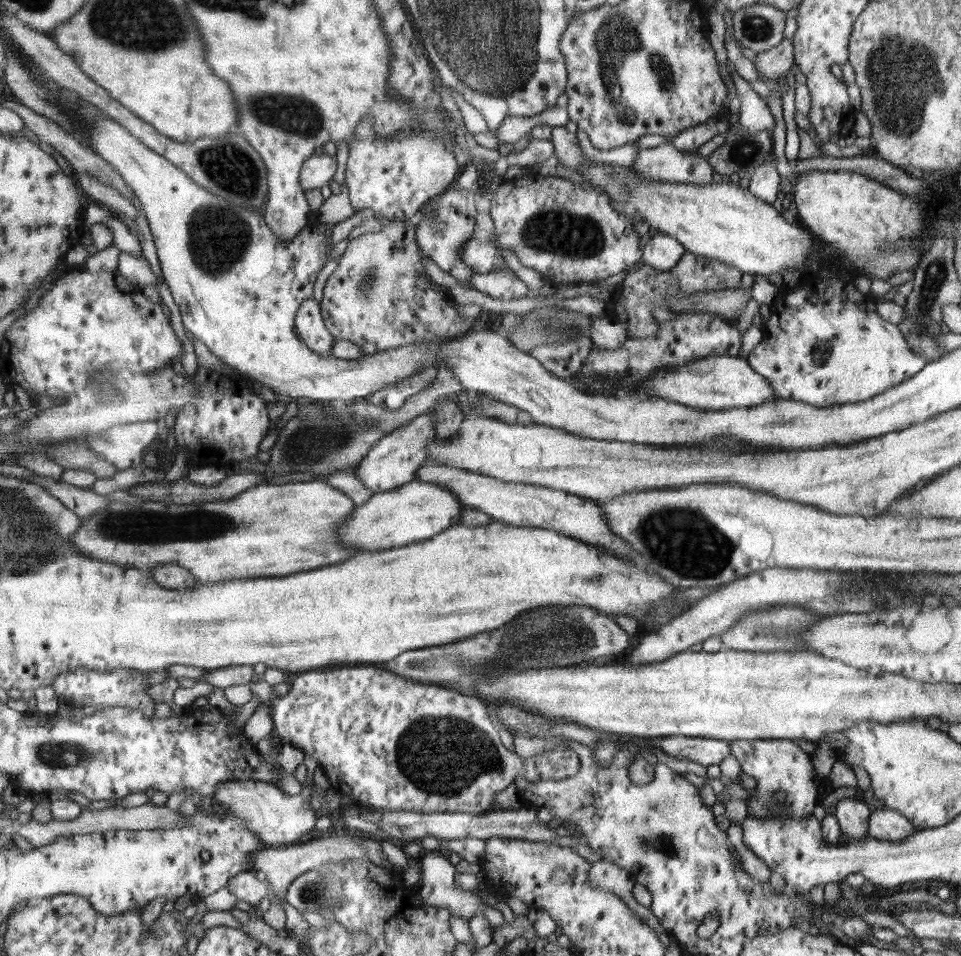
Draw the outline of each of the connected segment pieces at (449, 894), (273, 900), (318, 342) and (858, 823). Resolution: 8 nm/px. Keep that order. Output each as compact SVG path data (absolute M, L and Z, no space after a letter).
M440 849L430 852L423 856L422 872L419 881L416 883L416 891L422 893L421 898L423 904L428 908L442 908L449 909L454 916L460 916L464 920L472 919L478 911L484 912L484 916L489 923L489 926L494 931L496 927L502 926L506 923L503 914L495 907L490 907L482 902L482 899L474 893L474 890L462 890L456 881L456 868L451 861L441 855Z
M348 835L324 836L324 838L310 841L310 843L302 843L301 845L287 846L263 846L254 853L253 868L255 871L264 872L266 882L269 884L268 909L264 913L264 922L273 929L280 930L285 928L286 915L285 909L281 905L281 898L286 894L286 889L292 881L300 876L303 872L318 869L322 864L329 862L343 862L343 860L357 860L357 862L371 862L368 859L366 846L362 844L362 839L367 836L358 835L356 838Z
M314 298L306 299L296 316L297 332L301 339L320 356L332 355L334 338L326 328L321 303Z
M854 797L845 798L841 800L836 806L836 815L838 824L842 834L846 834L847 839L860 840L861 838L869 836L869 818L870 810L868 805L863 800L858 800Z

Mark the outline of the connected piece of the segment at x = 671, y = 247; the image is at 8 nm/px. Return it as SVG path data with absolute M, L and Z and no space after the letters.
M660 233L645 239L643 250L641 262L659 271L676 267L687 251L681 241Z

